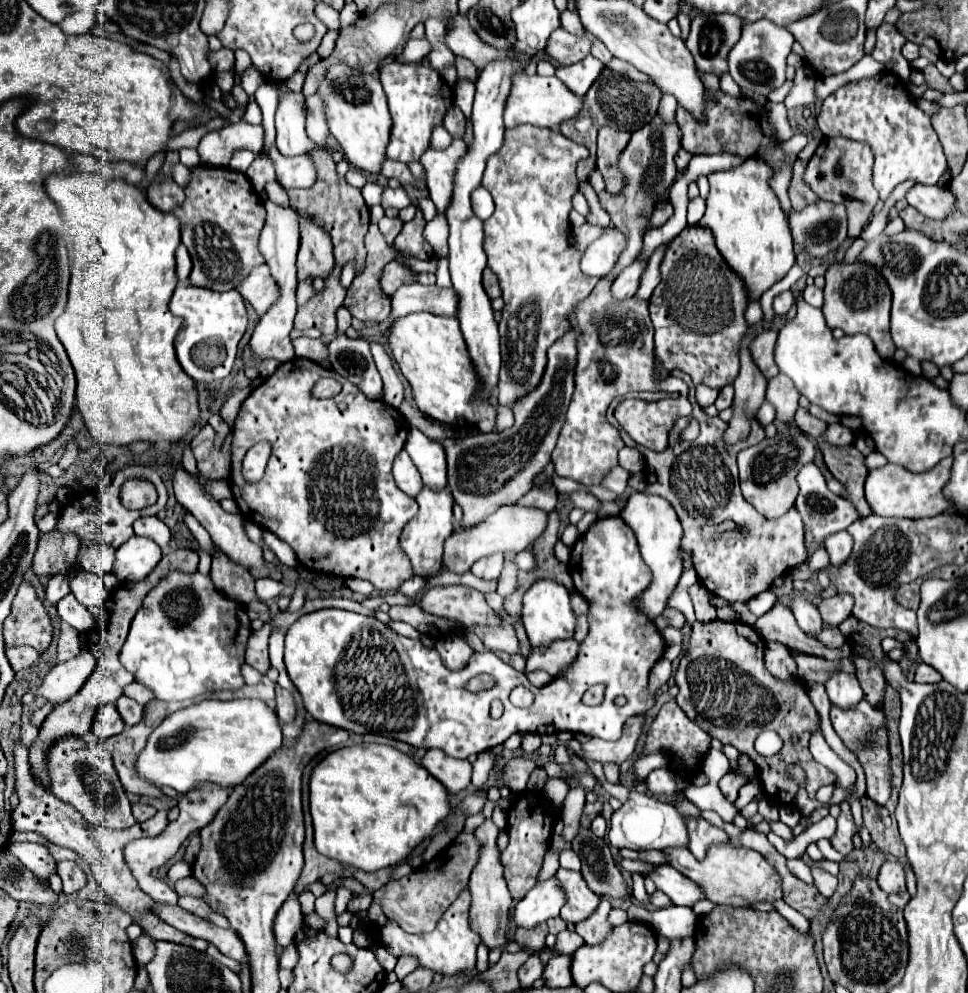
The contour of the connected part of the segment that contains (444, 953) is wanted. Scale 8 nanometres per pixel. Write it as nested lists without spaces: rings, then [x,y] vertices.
[[[464,890],[452,906],[444,912],[438,926],[428,934],[408,934],[396,922],[388,922],[384,928],[378,930],[380,944],[396,958],[400,956],[414,956],[420,968],[428,968],[436,974],[454,976],[460,972],[468,972],[476,964],[476,948],[480,944],[480,936],[470,930],[468,924],[468,910],[470,910],[470,892]]]

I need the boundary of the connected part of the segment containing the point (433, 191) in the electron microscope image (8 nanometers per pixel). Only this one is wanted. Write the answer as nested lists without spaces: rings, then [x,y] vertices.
[[[452,140],[452,146],[446,150],[428,148],[420,160],[426,170],[430,198],[438,212],[446,212],[446,206],[450,206],[450,194],[454,194],[454,166],[458,158],[462,158],[462,150],[466,150],[464,140]]]

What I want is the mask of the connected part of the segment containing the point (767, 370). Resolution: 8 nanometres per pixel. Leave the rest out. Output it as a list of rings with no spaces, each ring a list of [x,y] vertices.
[[[764,330],[750,342],[750,356],[752,356],[754,364],[758,364],[758,368],[766,380],[770,380],[778,374],[778,368],[774,364],[776,338],[778,338],[776,330]]]

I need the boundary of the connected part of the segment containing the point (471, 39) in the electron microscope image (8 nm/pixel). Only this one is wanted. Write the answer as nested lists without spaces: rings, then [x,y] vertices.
[[[456,14],[452,28],[446,32],[446,44],[456,56],[464,56],[474,62],[476,68],[484,68],[488,62],[502,60],[510,54],[510,50],[494,50],[492,46],[484,44],[476,32],[470,28],[468,18]]]

